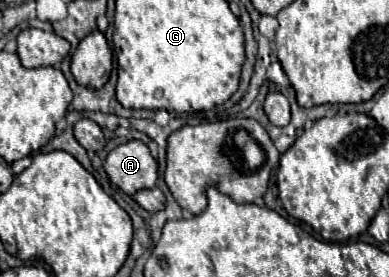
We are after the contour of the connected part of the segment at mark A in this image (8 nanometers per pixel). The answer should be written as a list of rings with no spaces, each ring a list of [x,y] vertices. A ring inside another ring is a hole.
[[[128,141],[112,149],[104,161],[104,171],[128,195],[144,187],[152,189],[158,179],[158,163],[142,141]]]

